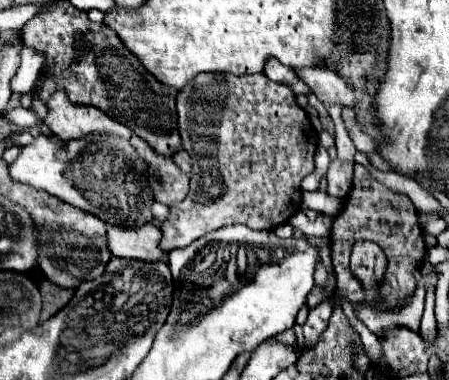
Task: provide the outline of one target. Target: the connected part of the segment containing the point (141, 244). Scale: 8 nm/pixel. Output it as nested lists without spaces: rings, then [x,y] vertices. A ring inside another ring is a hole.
[[[106,225],[106,241],[116,257],[132,257],[142,261],[168,261],[166,253],[158,249],[158,237],[162,237],[160,229],[154,225],[140,227],[120,227]]]

